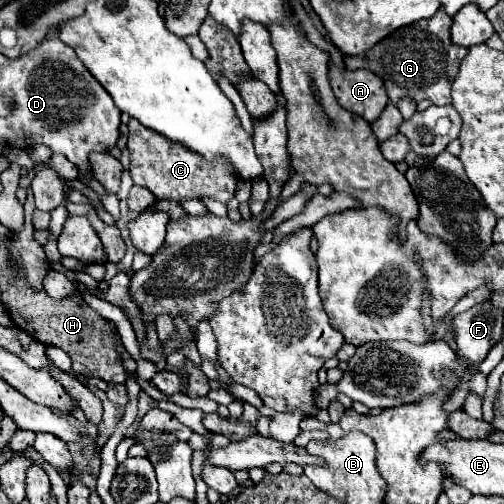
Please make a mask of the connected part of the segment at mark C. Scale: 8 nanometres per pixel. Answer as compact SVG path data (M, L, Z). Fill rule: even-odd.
M131 118L127 126L129 126L127 148L131 152L129 172L137 186L145 186L157 198L167 198L167 200L213 196L221 202L227 202L229 198L235 196L237 176L229 162L225 162L225 160L207 162L203 156L195 154L193 150L179 146L177 142L165 138L159 132L153 132L151 128L145 128L135 118ZM203 160L205 160L205 172L203 172Z

